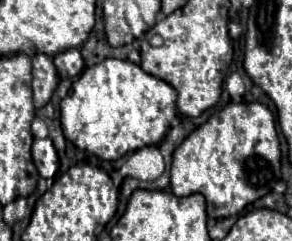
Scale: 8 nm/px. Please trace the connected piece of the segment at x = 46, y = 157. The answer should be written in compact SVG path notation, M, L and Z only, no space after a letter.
M43 138L43 140L33 142L33 160L35 160L35 166L43 178L55 176L55 172L59 168L59 158L57 158L51 138Z

